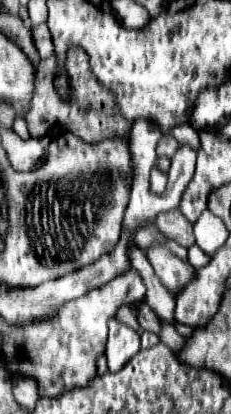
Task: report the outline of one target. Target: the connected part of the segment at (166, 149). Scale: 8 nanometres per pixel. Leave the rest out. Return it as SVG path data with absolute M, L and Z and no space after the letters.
M164 137L164 139L158 141L158 155L160 155L160 157L162 157L162 155L172 157L178 149L180 149L180 143L178 143L174 137Z

